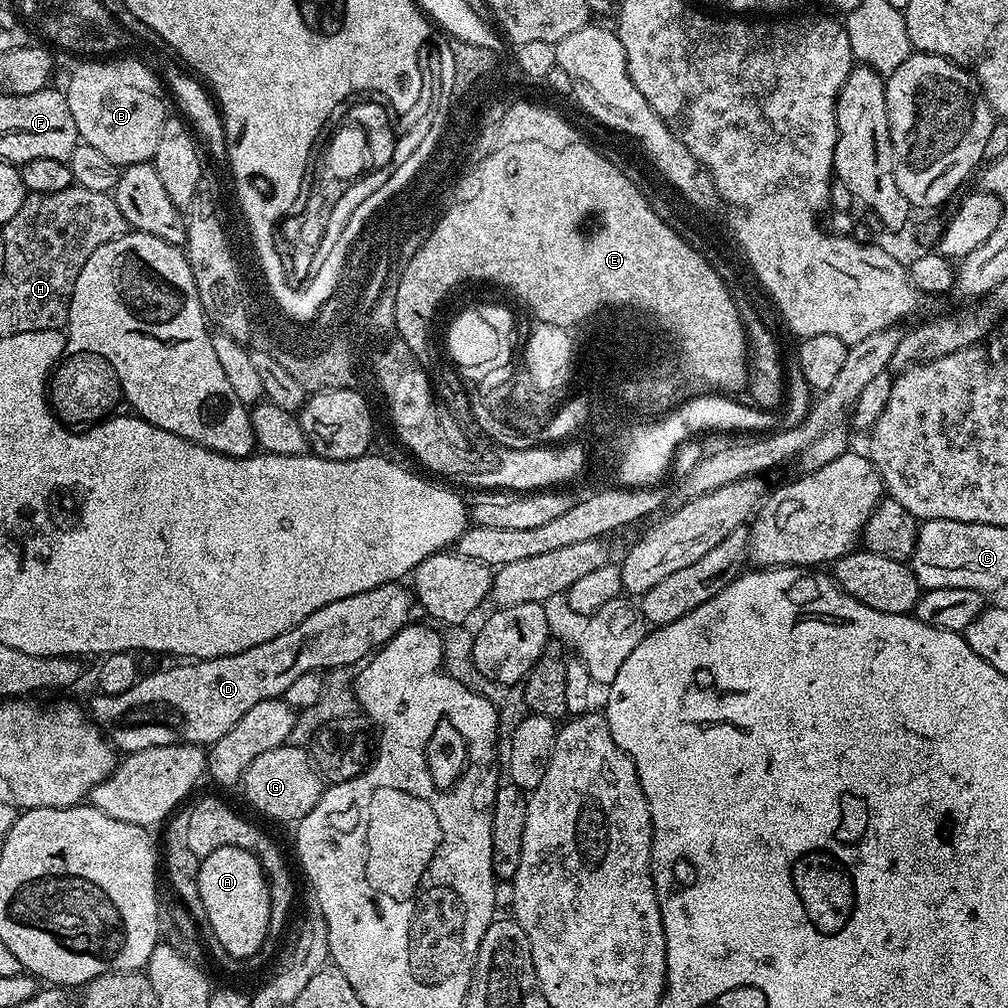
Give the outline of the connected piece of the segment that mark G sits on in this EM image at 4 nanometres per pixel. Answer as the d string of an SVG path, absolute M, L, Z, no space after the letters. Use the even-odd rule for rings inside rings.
M287 743L281 748L266 750L266 754L258 754L258 758L254 758L244 772L242 781L245 798L262 815L272 820L291 822L299 822L303 816L310 814L310 810L314 810L314 806L318 806L325 787L325 781L317 772L311 755L304 748L295 748Z

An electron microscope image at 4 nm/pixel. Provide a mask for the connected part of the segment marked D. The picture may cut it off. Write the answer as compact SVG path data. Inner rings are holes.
M403 583L383 584L382 586L374 586L374 590L362 590L362 594L350 594L350 598L338 598L338 602L330 602L330 606L322 606L322 610L314 610L314 614L310 614L310 618L306 618L302 622L298 622L298 626L294 626L290 630L286 630L286 634L278 634L278 638L270 638L270 642L262 642L262 646L250 646L250 650L242 650L242 654L230 654L229 656L219 656L213 660L192 660L191 662L176 662L173 668L160 668L157 672L141 675L134 686L130 686L130 690L126 690L126 694L118 694L117 696L106 696L96 694L92 700L92 708L90 707L90 715L96 721L96 725L100 731L104 733L112 742L112 747L121 753L141 752L147 748L156 746L170 746L171 744L198 744L201 746L211 746L218 742L218 738L222 738L224 734L234 730L238 720L242 718L242 714L246 714L246 710L258 706L258 702L266 702L267 700L275 700L283 697L284 691L294 682L294 678L299 678L307 672L324 672L334 668L348 668L352 664L359 665L361 662L367 661L376 649L382 647L390 638L394 638L394 634L398 634L409 623L408 617L408 596L410 600L410 592L404 589Z

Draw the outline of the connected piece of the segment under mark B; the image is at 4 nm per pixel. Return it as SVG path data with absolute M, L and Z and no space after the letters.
M92 58L73 67L66 89L70 114L74 114L76 135L95 146L117 166L146 164L155 157L162 126L168 121L170 109L164 101L166 88L140 60Z

